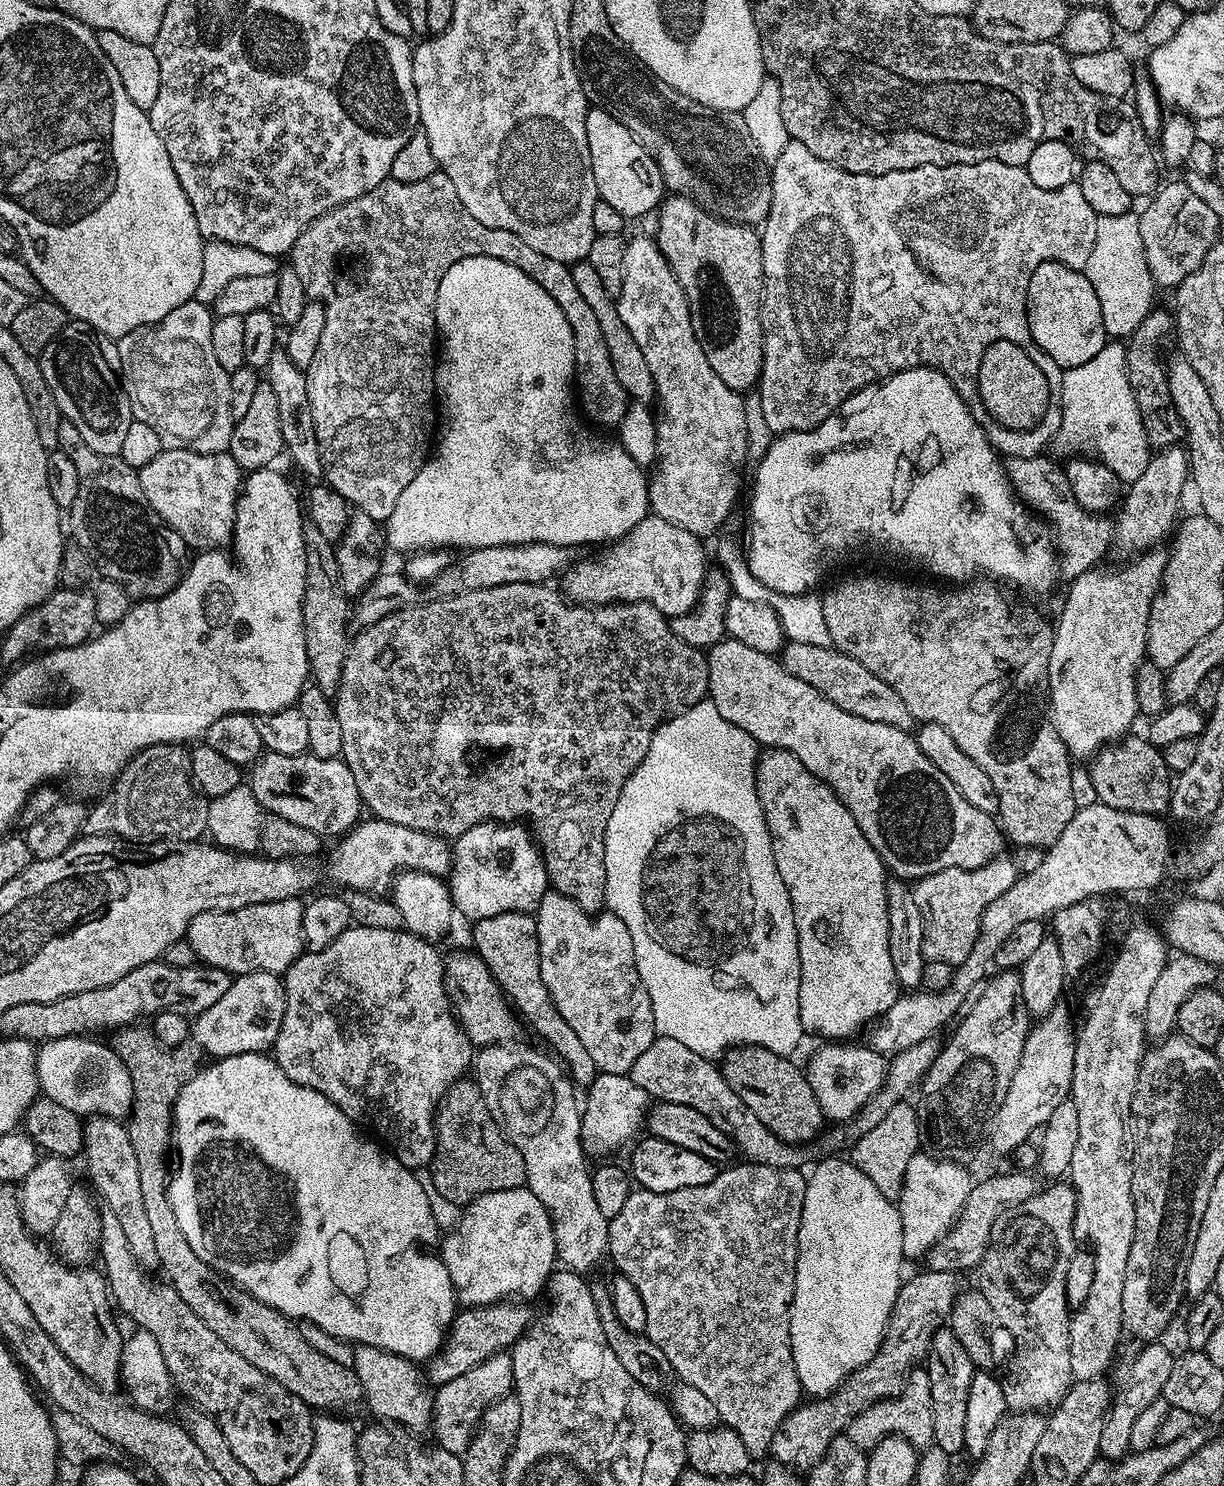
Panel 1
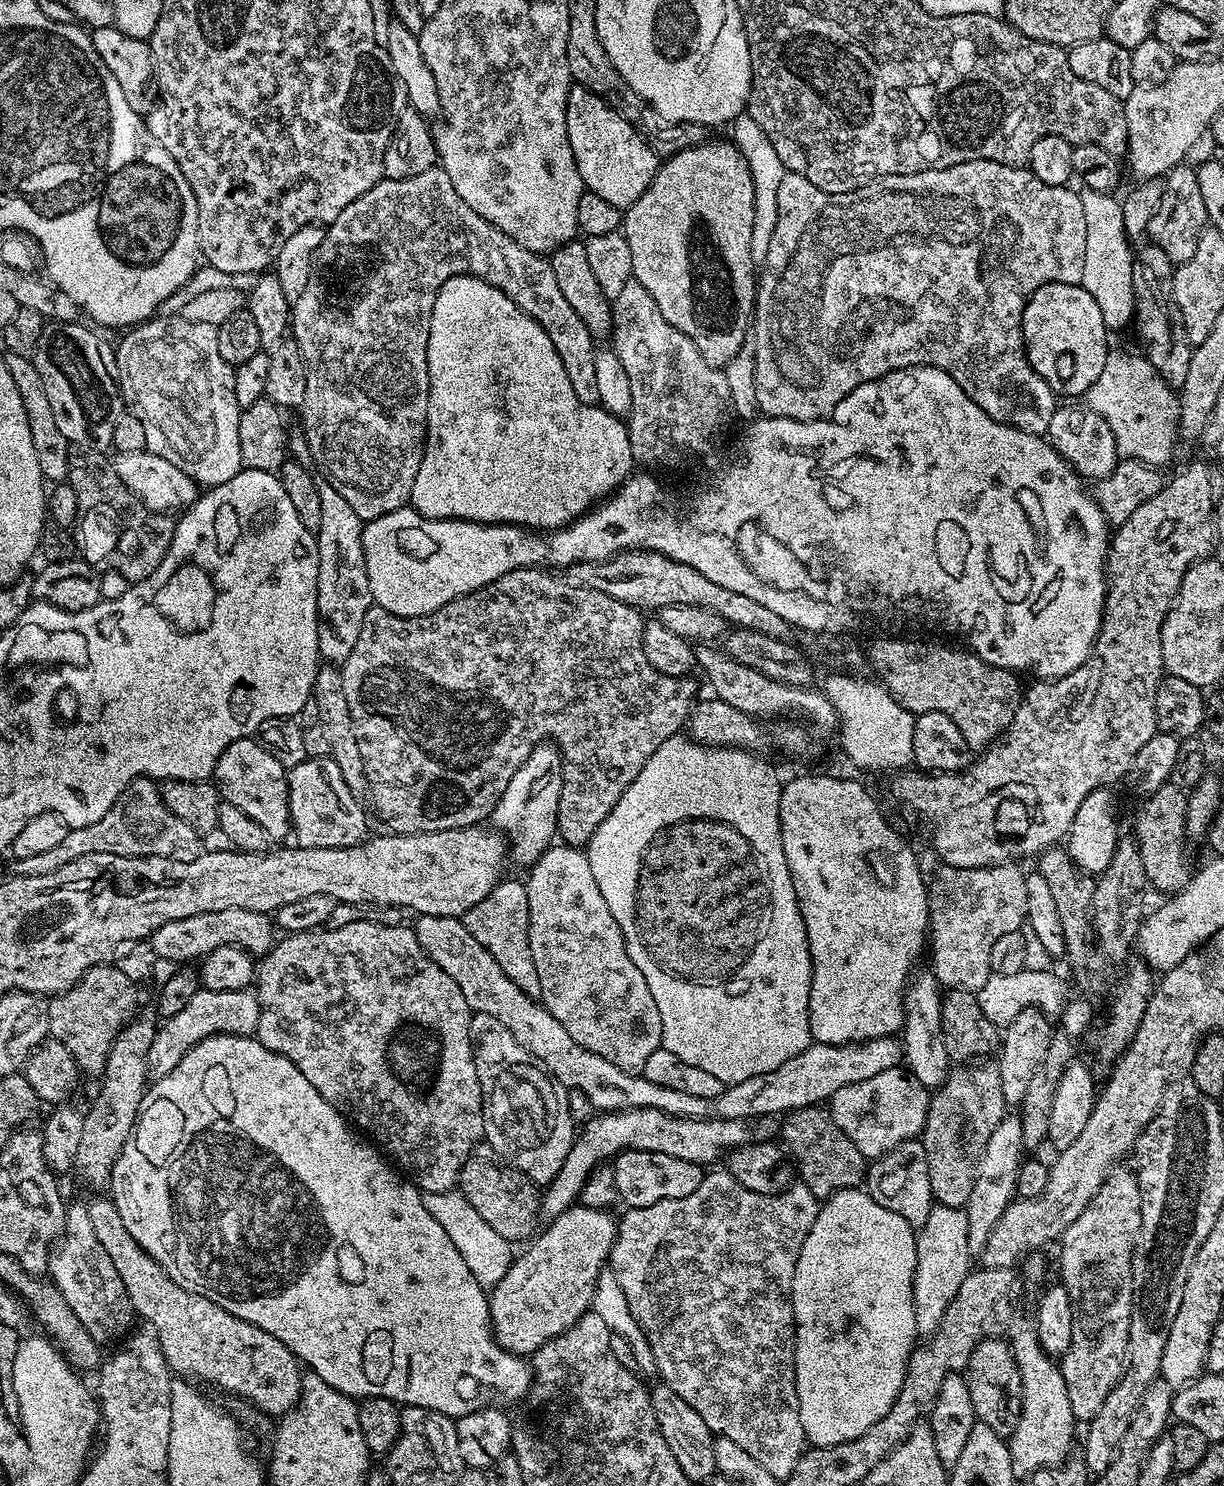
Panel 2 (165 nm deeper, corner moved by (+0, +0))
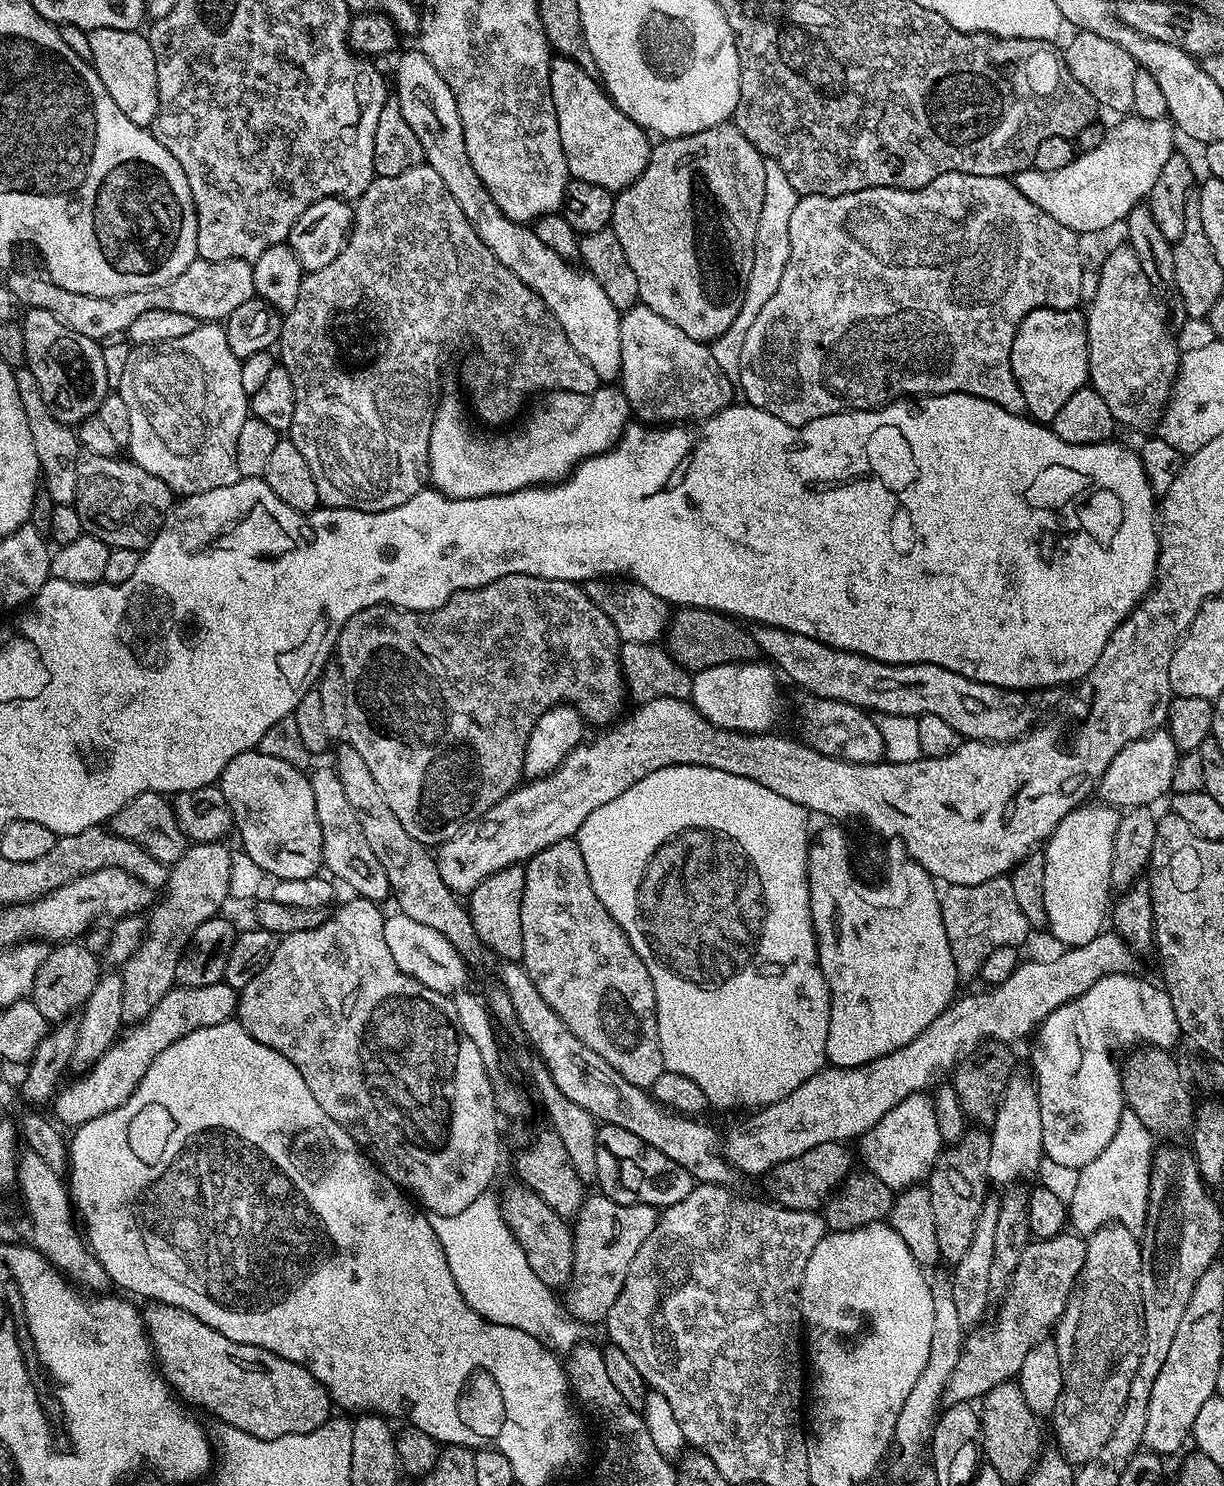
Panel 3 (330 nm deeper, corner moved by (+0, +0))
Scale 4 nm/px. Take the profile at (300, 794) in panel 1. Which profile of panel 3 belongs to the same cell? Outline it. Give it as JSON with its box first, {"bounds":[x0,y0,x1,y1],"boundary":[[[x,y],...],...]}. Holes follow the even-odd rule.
{"bounds":[310,767,391,904],"boundary":[[[335,767],[320,768],[316,773],[311,773],[310,779],[314,790],[314,806],[318,809],[318,824],[322,826],[323,867],[329,868],[327,871],[337,881],[340,879],[346,887],[353,888],[357,897],[379,904],[383,903],[384,899],[387,901],[391,895],[389,879],[378,858],[370,851],[366,837],[362,835],[358,814],[354,814],[354,809],[346,799]]]}

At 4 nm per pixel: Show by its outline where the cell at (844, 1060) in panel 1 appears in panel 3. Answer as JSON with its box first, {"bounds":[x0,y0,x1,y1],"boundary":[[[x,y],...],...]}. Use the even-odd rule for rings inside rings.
{"bounds":[859,1095,942,1190],"boundary":[[[931,1095],[911,1096],[898,1102],[894,1110],[882,1114],[871,1130],[859,1137],[859,1144],[860,1152],[864,1155],[863,1167],[886,1182],[886,1186],[893,1190],[903,1190],[923,1185],[942,1151],[938,1118],[934,1118]]]}

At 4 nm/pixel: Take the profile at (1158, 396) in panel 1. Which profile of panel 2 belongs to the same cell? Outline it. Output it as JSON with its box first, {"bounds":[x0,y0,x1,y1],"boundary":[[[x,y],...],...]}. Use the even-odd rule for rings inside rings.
{"bounds":[1133,242,1193,390],"boundary":[[[1151,242],[1145,245],[1145,248],[1135,249],[1133,258],[1134,327],[1144,343],[1142,352],[1150,366],[1154,366],[1154,370],[1173,390],[1178,390],[1190,370],[1193,345],[1188,343],[1182,326],[1182,310],[1178,310],[1178,302],[1174,302],[1173,262],[1166,258],[1166,250]]]}

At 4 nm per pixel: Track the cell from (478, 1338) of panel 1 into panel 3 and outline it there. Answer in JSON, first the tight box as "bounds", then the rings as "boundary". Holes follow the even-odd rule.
{"bounds":[562,1194,658,1326],"boundary":[[[603,1194],[595,1195],[589,1195],[585,1199],[574,1217],[574,1227],[572,1228],[574,1266],[572,1267],[572,1279],[566,1285],[566,1291],[563,1293],[565,1296],[562,1296],[569,1315],[585,1326],[596,1324],[599,1320],[600,1323],[607,1321],[610,1306],[614,1306],[618,1294],[622,1294],[622,1286],[626,1282],[630,1262],[634,1262],[634,1254],[638,1254],[642,1242],[646,1242],[646,1238],[650,1238],[658,1219],[657,1209],[652,1208],[649,1204],[619,1204]]]}

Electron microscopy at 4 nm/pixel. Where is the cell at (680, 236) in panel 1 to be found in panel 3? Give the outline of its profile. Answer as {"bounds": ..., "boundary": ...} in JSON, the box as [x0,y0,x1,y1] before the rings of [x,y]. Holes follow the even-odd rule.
{"bounds":[611,123,766,342],"boundary":[[[735,123],[719,124],[710,130],[702,130],[698,134],[690,134],[689,136],[674,136],[664,138],[659,141],[660,145],[653,147],[648,154],[646,162],[646,170],[642,170],[642,174],[628,188],[621,188],[615,193],[616,201],[614,202],[614,214],[612,215],[611,227],[614,234],[618,234],[618,242],[622,242],[622,251],[626,254],[626,259],[630,262],[634,274],[638,277],[638,294],[640,295],[639,303],[645,304],[650,310],[654,310],[654,314],[658,314],[662,318],[666,318],[666,322],[674,322],[674,326],[678,326],[678,330],[682,330],[682,334],[690,334],[690,338],[695,340],[703,340],[711,342],[717,340],[722,334],[726,334],[726,330],[730,330],[734,318],[738,318],[738,310],[742,310],[742,302],[744,301],[744,291],[746,290],[746,282],[750,278],[750,266],[754,258],[754,234],[758,234],[758,214],[762,214],[762,198],[766,198],[766,166],[764,165],[765,157],[761,156],[759,150],[756,149],[742,134],[742,130],[736,128]]]}

